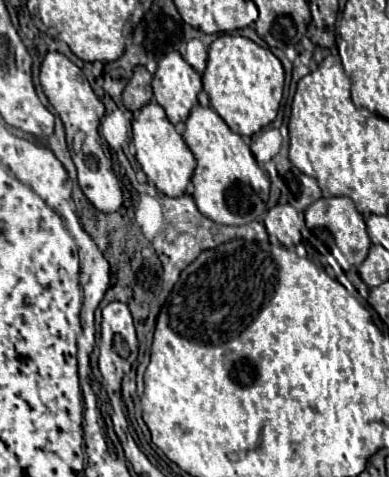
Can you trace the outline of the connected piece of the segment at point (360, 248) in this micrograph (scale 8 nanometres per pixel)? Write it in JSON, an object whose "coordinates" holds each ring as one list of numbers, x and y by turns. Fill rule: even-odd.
{"coordinates":[[323,197,323,199,317,199,317,201,311,203,309,209,305,211,305,224,307,228,302,231,303,239,318,252,331,252,326,254,326,260,337,276,341,275,343,270,348,271,351,267,359,266,365,261,365,257,367,257,367,253,369,253,369,247,371,247,371,241,369,241,369,235,367,235,365,221,363,221,361,213,355,209,355,205,353,205,353,201,351,201,349,197,327,197,327,199],[314,228,327,229,331,235,335,237,335,246,330,246,328,249,310,231]]}

